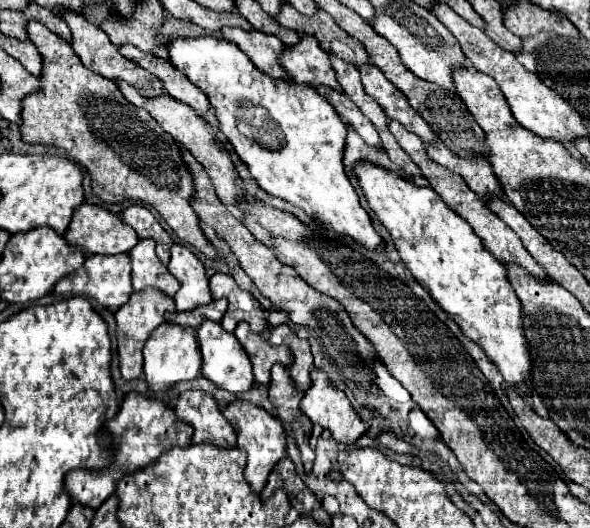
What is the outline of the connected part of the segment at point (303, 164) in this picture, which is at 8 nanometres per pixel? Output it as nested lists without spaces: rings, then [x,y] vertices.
[[[215,37],[197,39],[173,39],[169,45],[171,63],[187,75],[187,79],[197,85],[215,107],[221,131],[227,135],[237,155],[247,163],[249,173],[255,177],[259,187],[269,195],[275,195],[299,209],[319,223],[333,227],[339,235],[349,235],[353,241],[365,249],[383,251],[383,239],[373,229],[369,213],[361,207],[359,197],[343,167],[343,149],[347,137],[347,125],[339,119],[335,109],[317,93],[315,87],[297,85],[283,79],[273,79],[263,75],[251,59],[229,41],[219,41]]]

